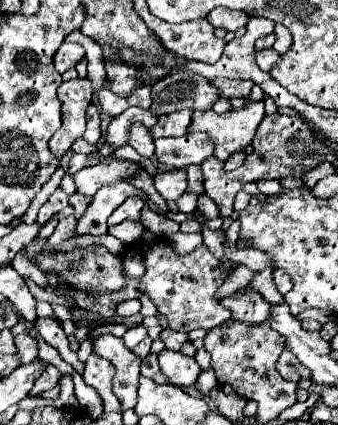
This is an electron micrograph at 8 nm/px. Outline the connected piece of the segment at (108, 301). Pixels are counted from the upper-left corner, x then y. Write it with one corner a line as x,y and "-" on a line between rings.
144,229
142,239
138,243
134,243
132,249
138,249
138,253
144,257
144,263
146,263
142,281
126,275
124,277
126,283
120,291
96,293
96,295
78,291
68,281
54,281
54,287
66,289
68,297
72,297
78,307
100,313
100,315
116,315
118,303
122,303
126,299
140,299
140,293
146,293
150,297
150,301
156,305
156,309
168,317
168,325
174,331
210,329
210,327
218,327
230,319
230,311
226,311
220,305
220,301
214,299
214,293
225,282
226,277
230,276
232,269
225,269
221,262
208,251
206,245
200,245
186,255
178,255
166,239
156,239
156,235
152,235
148,229

